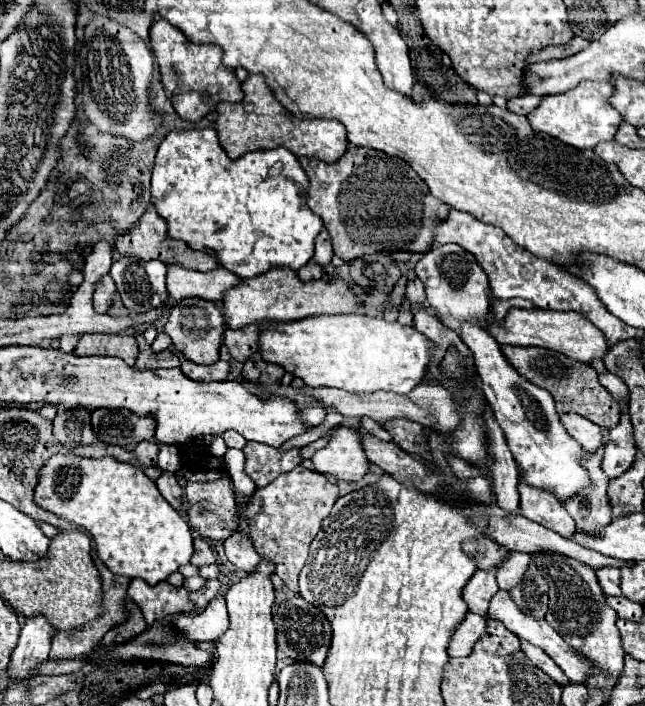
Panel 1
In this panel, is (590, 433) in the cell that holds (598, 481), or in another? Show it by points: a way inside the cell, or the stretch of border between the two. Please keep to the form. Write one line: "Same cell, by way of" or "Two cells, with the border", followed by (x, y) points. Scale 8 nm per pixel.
Two cells, with the border (585, 451), (592, 453), (596, 452), (596, 450), (600, 448), (602, 443), (602, 433), (600, 432), (600, 427)

